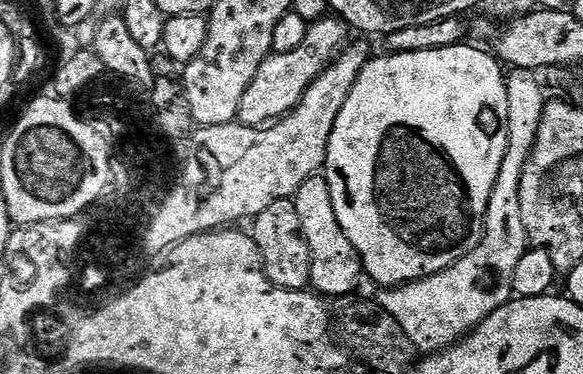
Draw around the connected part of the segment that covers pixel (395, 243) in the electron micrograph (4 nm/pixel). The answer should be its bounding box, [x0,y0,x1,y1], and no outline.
[324,44,508,287]

